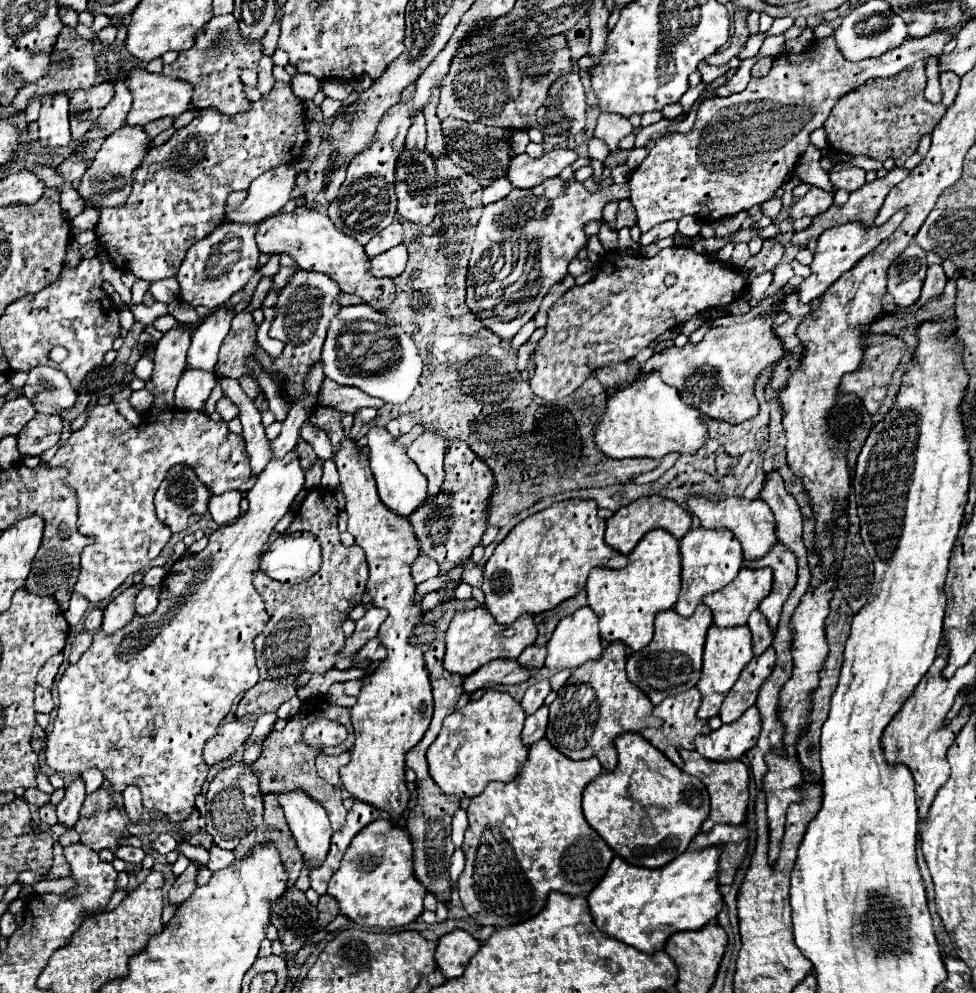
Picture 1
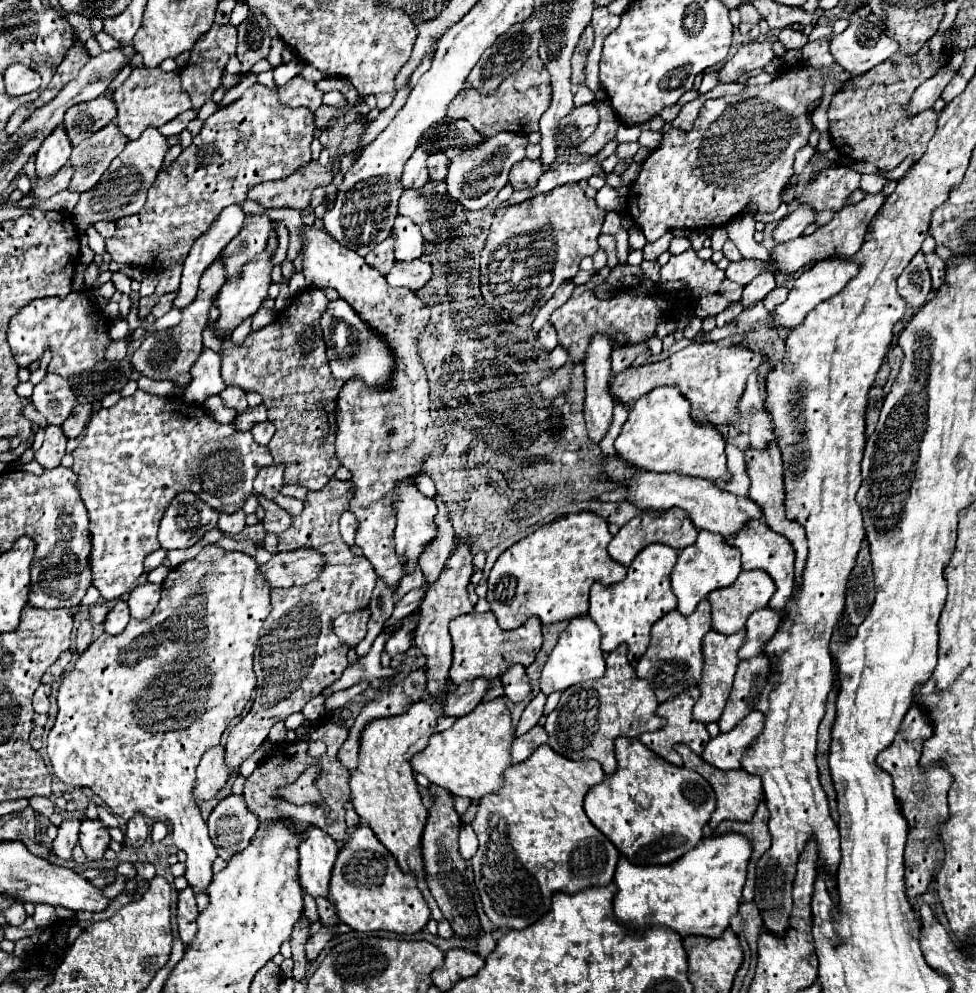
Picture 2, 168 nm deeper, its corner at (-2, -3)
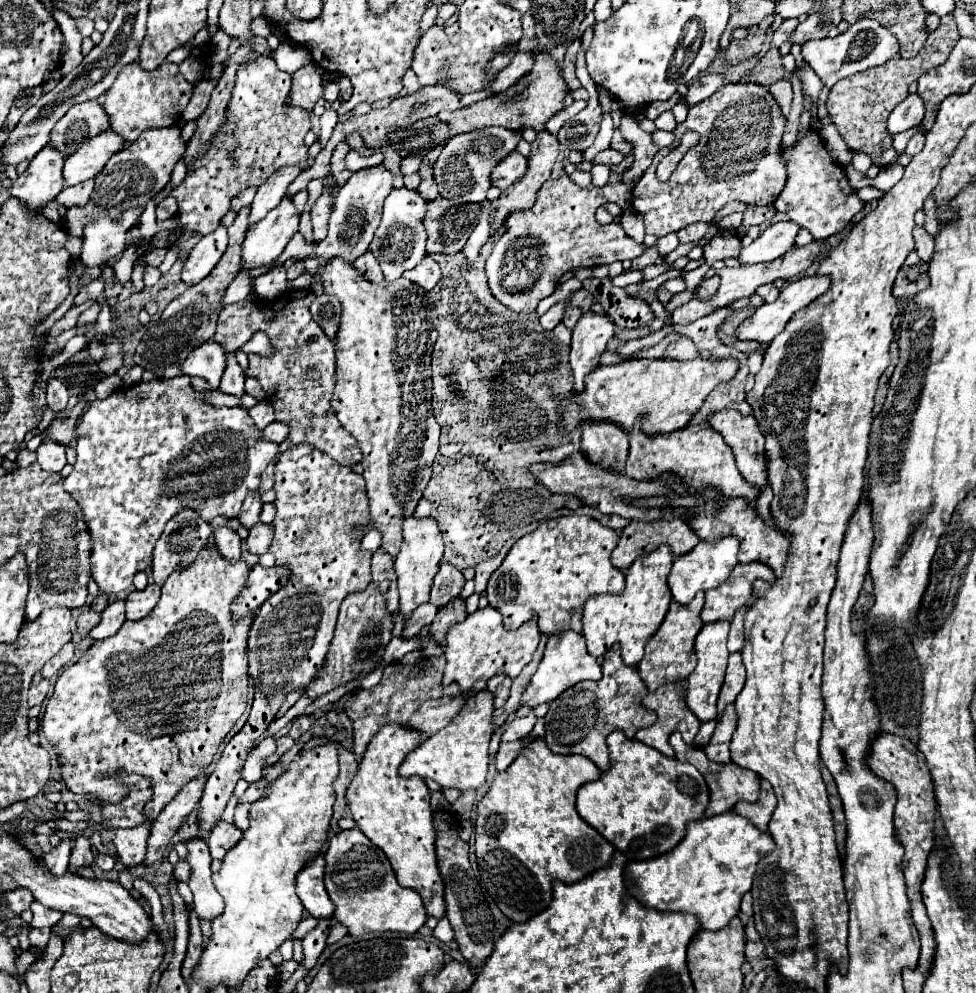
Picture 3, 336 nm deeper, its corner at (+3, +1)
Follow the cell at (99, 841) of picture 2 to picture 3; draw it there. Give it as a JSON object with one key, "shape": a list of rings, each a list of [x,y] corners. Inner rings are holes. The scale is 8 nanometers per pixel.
{"shape":[[[80,835],[74,841],[74,847],[72,847],[68,871],[70,873],[78,873],[82,867],[90,867],[92,861],[94,861],[94,855],[92,855],[92,849],[90,849],[90,841],[88,841],[86,835]]]}

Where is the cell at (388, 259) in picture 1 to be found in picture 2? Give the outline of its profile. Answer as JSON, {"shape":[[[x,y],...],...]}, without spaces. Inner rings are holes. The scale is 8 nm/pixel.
{"shape":[[[413,259],[409,263],[395,263],[385,279],[391,287],[407,287],[417,291],[431,279],[431,265],[419,259]]]}

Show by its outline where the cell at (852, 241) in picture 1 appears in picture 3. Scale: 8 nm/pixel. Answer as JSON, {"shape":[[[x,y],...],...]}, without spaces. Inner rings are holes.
{"shape":[[[816,275],[788,283],[788,285],[782,289],[780,297],[778,297],[774,303],[764,303],[762,307],[756,309],[756,313],[754,313],[752,317],[748,317],[748,319],[744,319],[744,321],[740,323],[740,327],[736,329],[736,339],[740,339],[740,341],[756,341],[756,343],[768,345],[768,343],[774,339],[776,333],[782,333],[782,331],[784,331],[786,323],[790,321],[790,317],[792,317],[796,311],[800,311],[800,309],[804,309],[806,305],[810,305],[810,303],[812,303],[816,297],[820,297],[828,287],[830,287],[830,279],[828,279],[828,277],[816,277]]]}

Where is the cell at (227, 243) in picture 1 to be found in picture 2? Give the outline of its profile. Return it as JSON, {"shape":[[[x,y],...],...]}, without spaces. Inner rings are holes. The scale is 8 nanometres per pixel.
{"shape":[[[249,215],[241,233],[227,245],[223,255],[217,259],[227,271],[227,279],[237,275],[245,263],[265,251],[269,237],[269,217],[267,215]]]}

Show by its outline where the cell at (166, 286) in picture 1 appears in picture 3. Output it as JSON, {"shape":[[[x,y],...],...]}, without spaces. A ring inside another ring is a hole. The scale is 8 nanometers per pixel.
{"shape":[[[222,225],[214,233],[202,237],[186,257],[188,267],[186,267],[186,259],[184,259],[182,281],[186,285],[200,283],[216,267],[216,263],[224,255],[226,243],[228,243],[228,235],[226,235],[226,227],[222,227]]]}

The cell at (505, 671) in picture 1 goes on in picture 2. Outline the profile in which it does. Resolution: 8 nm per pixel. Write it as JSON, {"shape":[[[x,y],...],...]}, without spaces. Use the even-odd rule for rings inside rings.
{"shape":[[[473,679],[469,683],[457,685],[453,693],[445,699],[445,715],[463,717],[475,709],[475,705],[481,703],[483,695],[489,691],[491,681],[489,679]]]}

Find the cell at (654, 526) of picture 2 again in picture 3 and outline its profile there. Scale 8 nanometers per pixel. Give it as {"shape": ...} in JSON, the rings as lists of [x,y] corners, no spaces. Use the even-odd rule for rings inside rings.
{"shape":[[[658,519],[658,521],[630,521],[624,529],[622,529],[622,537],[620,537],[620,541],[618,541],[618,547],[612,551],[612,565],[616,567],[616,569],[628,569],[640,555],[648,555],[648,553],[652,553],[654,549],[658,549],[660,545],[668,545],[670,549],[672,549],[672,553],[676,555],[676,557],[680,557],[680,555],[686,555],[686,553],[690,553],[696,545],[698,545],[698,537],[696,537],[696,533],[686,525],[686,521],[682,521],[682,519],[670,519],[670,521],[666,521],[666,519]]]}

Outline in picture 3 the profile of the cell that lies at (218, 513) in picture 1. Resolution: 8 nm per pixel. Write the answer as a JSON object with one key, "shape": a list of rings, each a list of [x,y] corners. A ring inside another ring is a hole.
{"shape":[[[220,527],[214,531],[214,537],[216,537],[216,547],[220,551],[220,555],[232,563],[240,561],[242,557],[242,543],[240,543],[240,537],[236,531],[228,529],[228,527]]]}

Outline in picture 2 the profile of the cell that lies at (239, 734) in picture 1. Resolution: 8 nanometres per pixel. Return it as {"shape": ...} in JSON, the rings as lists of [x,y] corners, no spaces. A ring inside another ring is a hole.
{"shape":[[[215,745],[211,747],[199,767],[197,767],[197,781],[195,781],[195,795],[197,801],[205,801],[215,797],[215,793],[227,783],[229,779],[229,767],[225,763],[225,747]]]}

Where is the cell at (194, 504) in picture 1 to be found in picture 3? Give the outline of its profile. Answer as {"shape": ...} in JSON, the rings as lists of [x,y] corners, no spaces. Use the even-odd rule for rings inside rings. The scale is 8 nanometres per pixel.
{"shape":[[[182,511],[174,519],[170,519],[170,523],[166,523],[164,535],[158,539],[158,543],[154,547],[154,561],[152,561],[154,583],[162,587],[166,583],[166,579],[168,579],[170,573],[182,571],[182,569],[190,567],[196,561],[198,553],[204,549],[210,533],[212,533],[210,523],[204,523],[200,519],[200,515],[196,515],[196,511]]]}

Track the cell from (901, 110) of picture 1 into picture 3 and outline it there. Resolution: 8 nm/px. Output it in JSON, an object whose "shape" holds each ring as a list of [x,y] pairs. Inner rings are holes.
{"shape":[[[948,13],[948,15],[940,17],[940,27],[928,35],[924,47],[920,49],[920,53],[916,57],[912,57],[912,59],[894,57],[888,63],[874,67],[872,71],[852,75],[852,79],[840,79],[840,83],[836,83],[836,87],[830,89],[830,95],[826,101],[826,111],[830,113],[832,121],[838,127],[838,133],[842,135],[842,139],[850,151],[868,153],[878,167],[896,163],[898,153],[894,151],[892,139],[886,131],[886,119],[892,113],[892,109],[900,101],[906,99],[910,83],[918,81],[918,77],[924,75],[926,71],[930,71],[932,67],[938,67],[940,63],[944,63],[944,59],[948,57],[948,51],[952,51],[952,47],[956,45],[958,39],[960,39],[960,35],[956,29],[956,21],[954,21],[952,13]]]}

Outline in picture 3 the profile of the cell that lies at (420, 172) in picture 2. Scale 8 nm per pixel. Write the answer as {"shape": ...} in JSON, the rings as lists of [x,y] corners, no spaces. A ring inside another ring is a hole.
{"shape":[[[406,187],[394,189],[388,199],[384,201],[382,211],[382,223],[376,229],[376,235],[370,243],[370,251],[378,259],[384,279],[394,281],[402,277],[404,271],[414,269],[416,263],[426,255],[426,229],[424,229],[424,217],[426,217],[426,201],[420,197],[418,191],[408,191]]]}

